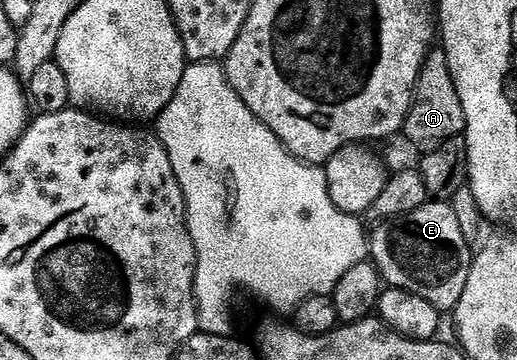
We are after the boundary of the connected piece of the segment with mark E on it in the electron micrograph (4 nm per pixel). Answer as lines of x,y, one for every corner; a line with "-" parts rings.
429,200
415,212
410,212
391,222
382,222
370,234
370,260
378,268
381,279
391,289
414,292
414,296
422,296
422,300
430,300
434,308
442,312
455,311
458,300
462,300
462,291
466,288
466,280
470,276
473,247
468,247
468,238
464,235
464,226
456,215
452,202

